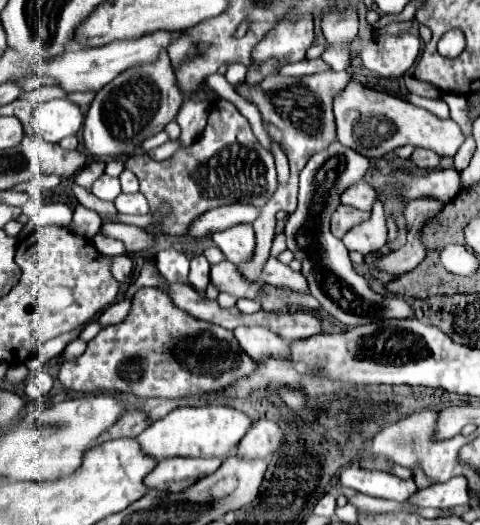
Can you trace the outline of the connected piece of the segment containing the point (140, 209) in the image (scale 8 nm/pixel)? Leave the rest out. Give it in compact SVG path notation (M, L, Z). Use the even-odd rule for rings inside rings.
M120 193L114 199L114 207L118 213L124 213L124 215L146 215L148 213L148 201L142 193L134 193L134 195Z

